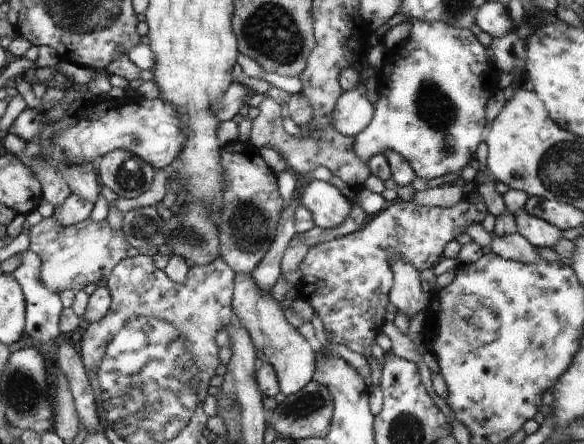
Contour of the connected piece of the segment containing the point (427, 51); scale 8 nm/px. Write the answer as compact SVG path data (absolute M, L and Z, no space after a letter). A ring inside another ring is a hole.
M413 20L409 40L394 46L380 68L382 82L378 90L379 98L373 104L374 112L367 128L355 136L357 158L363 164L376 154L393 150L401 155L414 170L416 176L433 180L443 174L450 174L467 166L469 158L475 154L483 140L483 130L487 120L483 110L491 92L491 74L485 64L485 50L470 30L461 30L437 22Z

